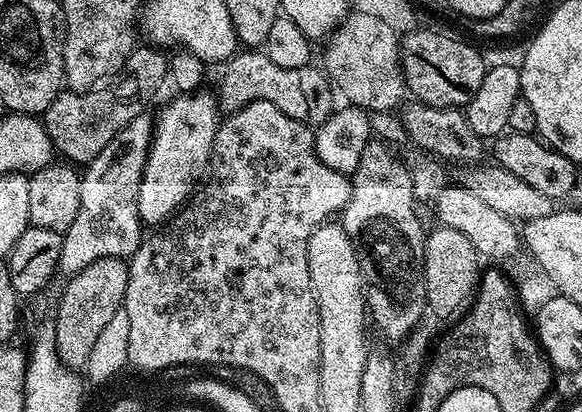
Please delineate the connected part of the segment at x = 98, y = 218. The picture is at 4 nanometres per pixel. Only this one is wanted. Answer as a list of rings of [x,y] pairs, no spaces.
[[[144,113],[133,117],[133,121],[129,121],[129,125],[125,125],[125,129],[121,129],[121,133],[117,133],[117,137],[113,137],[113,141],[109,141],[109,145],[105,145],[101,153],[97,153],[95,160],[86,164],[81,175],[81,209],[77,209],[77,221],[73,221],[73,225],[69,225],[69,229],[63,235],[60,272],[67,271],[68,276],[75,276],[98,258],[130,260],[131,254],[143,242],[145,225],[139,219],[139,190],[153,134],[153,119],[149,115]]]

